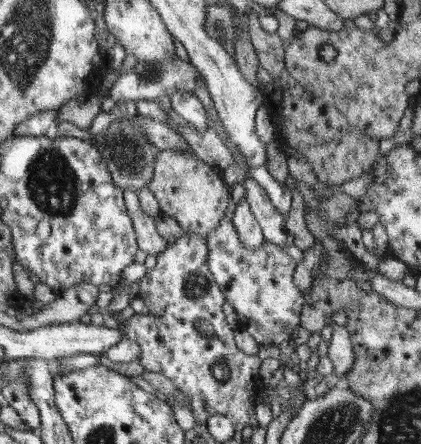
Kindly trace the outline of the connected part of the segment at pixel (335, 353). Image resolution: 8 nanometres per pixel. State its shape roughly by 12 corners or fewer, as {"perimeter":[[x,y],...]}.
{"perimeter":[[332,321],[328,357],[340,376],[356,354],[348,329]]}

